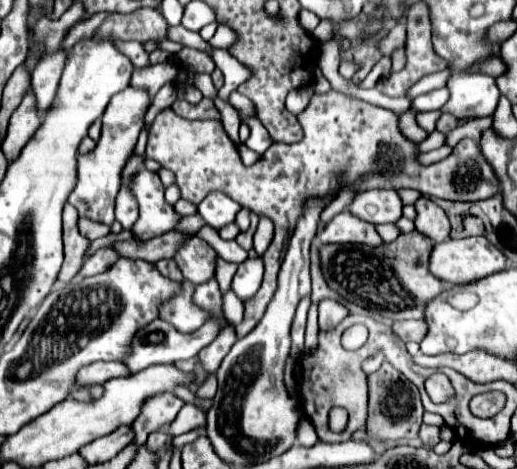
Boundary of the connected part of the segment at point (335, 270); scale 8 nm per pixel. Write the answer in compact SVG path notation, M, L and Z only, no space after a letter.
M419 232L399 234L397 240L379 246L327 244L319 248L327 284L345 300L373 312L377 310L391 320L423 320L427 302L447 290L447 284L429 272L431 250L433 242Z

